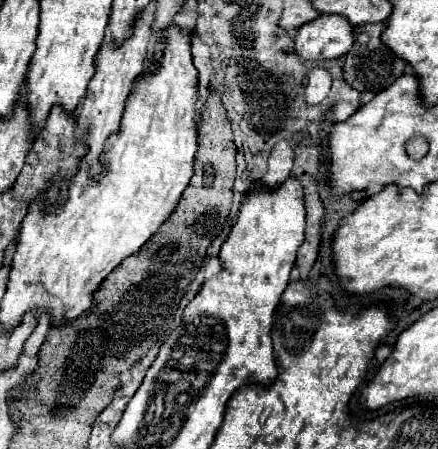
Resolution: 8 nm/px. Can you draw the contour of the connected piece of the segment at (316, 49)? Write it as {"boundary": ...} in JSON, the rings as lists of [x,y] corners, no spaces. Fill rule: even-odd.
{"boundary":[[[319,16],[301,26],[295,36],[295,50],[305,60],[345,56],[353,48],[353,26],[345,16]]]}

